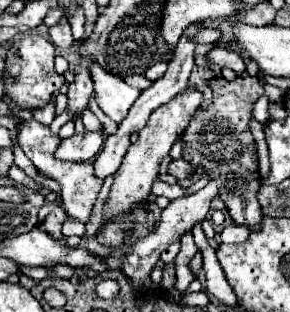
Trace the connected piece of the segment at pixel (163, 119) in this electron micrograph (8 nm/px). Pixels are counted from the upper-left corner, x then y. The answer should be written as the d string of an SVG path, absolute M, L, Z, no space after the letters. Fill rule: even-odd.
M188 86L180 94L176 94L170 102L166 102L158 110L154 110L148 124L142 130L138 130L138 140L128 148L128 152L122 160L122 166L116 172L116 180L114 180L110 196L108 196L108 204L106 204L106 210L104 210L106 224L102 226L100 236L98 236L98 240L102 244L114 248L114 246L120 246L124 242L124 236L130 228L128 224L132 222L130 218L124 218L124 216L130 212L130 206L134 202L148 198L152 182L158 176L158 166L160 166L162 158L168 156L172 144L182 136L186 124L192 120L200 102L202 102L202 92L198 88Z

